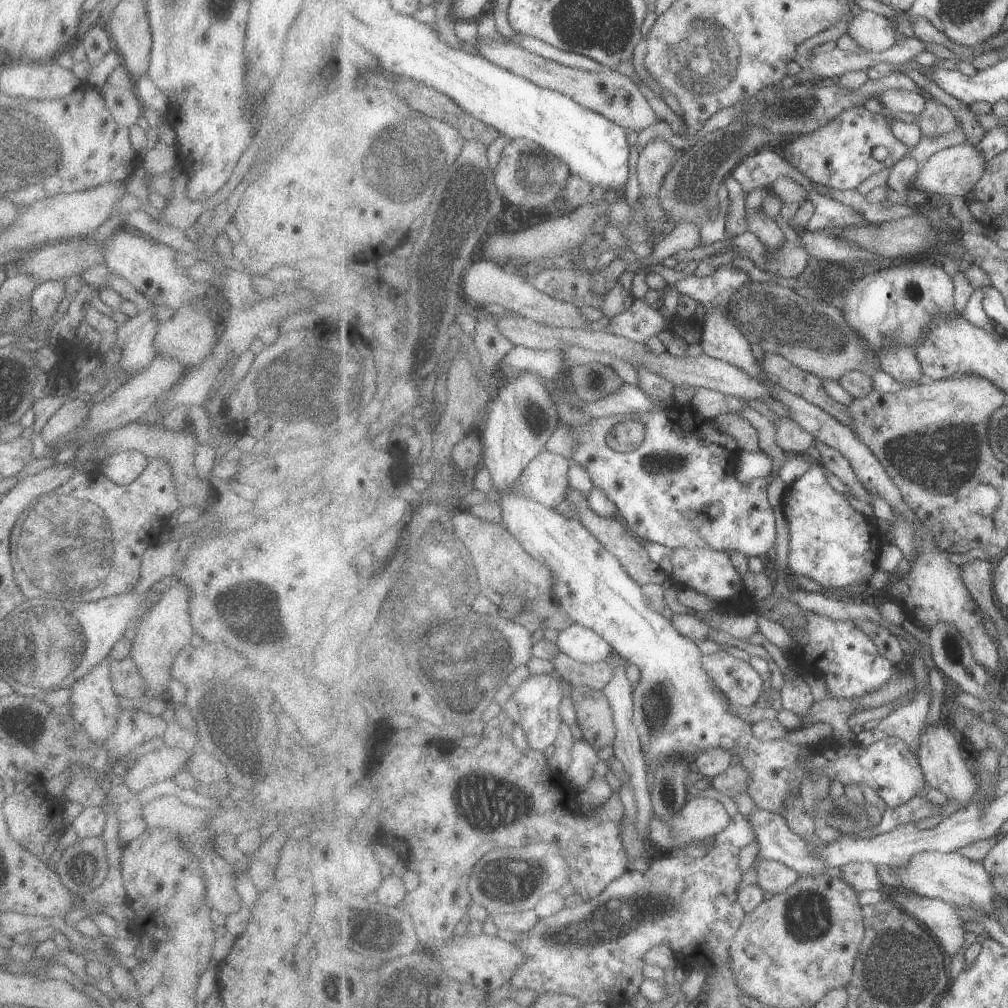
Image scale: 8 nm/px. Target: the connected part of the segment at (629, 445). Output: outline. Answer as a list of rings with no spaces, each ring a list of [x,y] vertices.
[[[628,418],[618,421],[617,426],[610,432],[608,443],[612,449],[622,453],[632,453],[644,443],[647,427],[638,418]]]

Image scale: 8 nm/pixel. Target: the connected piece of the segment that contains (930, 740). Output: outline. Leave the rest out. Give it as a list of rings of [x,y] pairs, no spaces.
[[[942,720],[934,727],[925,727],[925,736],[918,756],[920,756],[921,766],[925,771],[927,784],[930,789],[942,792],[949,799],[947,803],[950,801],[961,803],[961,808],[958,811],[968,809],[972,798],[980,790],[978,778],[972,774],[970,764],[968,764],[968,751],[967,742],[960,742],[956,738],[956,734]]]

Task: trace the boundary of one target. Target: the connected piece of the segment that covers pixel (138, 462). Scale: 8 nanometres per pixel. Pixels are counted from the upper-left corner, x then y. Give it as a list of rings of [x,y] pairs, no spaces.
[[[132,450],[132,452],[120,452],[116,456],[112,454],[106,460],[102,472],[116,484],[130,484],[142,474],[146,466],[148,466],[148,458],[142,452]]]

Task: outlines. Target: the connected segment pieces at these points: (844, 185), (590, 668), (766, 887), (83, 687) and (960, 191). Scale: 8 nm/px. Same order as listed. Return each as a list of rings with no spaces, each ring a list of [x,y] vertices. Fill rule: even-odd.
[[[865,106],[844,112],[828,127],[816,133],[803,134],[789,144],[782,142],[776,146],[791,166],[800,170],[812,182],[840,191],[858,189],[860,184],[864,184],[868,178],[898,163],[898,160],[903,156],[908,156],[913,150],[906,147],[895,136],[892,121],[888,119],[888,116],[874,114]],[[876,148],[888,149],[889,155],[883,162],[874,158]]]
[[[562,652],[552,660],[556,672],[574,687],[587,687],[604,691],[613,680],[616,671],[610,660],[593,664],[580,663]]]
[[[767,861],[758,867],[759,885],[766,892],[780,895],[795,886],[802,875],[779,861]]]
[[[107,657],[98,664],[86,677],[79,679],[73,686],[72,696],[68,703],[72,702],[72,714],[76,721],[84,727],[86,733],[94,741],[104,741],[116,730],[119,701],[114,693],[109,676],[109,666],[112,659]]]
[[[969,143],[960,144],[944,149],[931,156],[930,160],[922,168],[916,180],[918,189],[928,193],[936,193],[949,198],[955,196],[970,195],[978,182],[984,177],[984,170],[990,166],[990,160],[984,154],[985,148]]]

